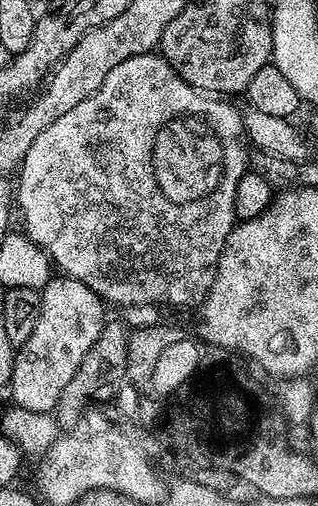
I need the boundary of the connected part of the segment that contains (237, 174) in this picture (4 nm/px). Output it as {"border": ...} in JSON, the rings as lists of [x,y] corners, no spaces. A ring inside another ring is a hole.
{"border":[[[161,53],[132,56],[118,64],[94,95],[89,95],[76,108],[69,109],[64,116],[40,131],[35,143],[28,149],[16,178],[19,182],[18,186],[16,184],[16,202],[22,205],[22,218],[26,221],[24,230],[30,241],[46,253],[57,269],[58,266],[62,269],[59,271],[65,277],[88,284],[88,288],[102,295],[107,303],[115,302],[118,306],[158,306],[163,302],[166,306],[197,307],[218,279],[218,263],[222,260],[236,225],[236,188],[248,172],[246,150],[242,147],[244,114],[230,102],[233,101],[211,96],[191,86]]]}

